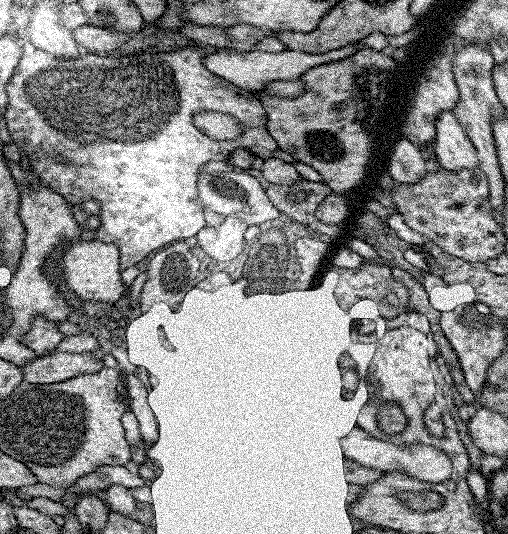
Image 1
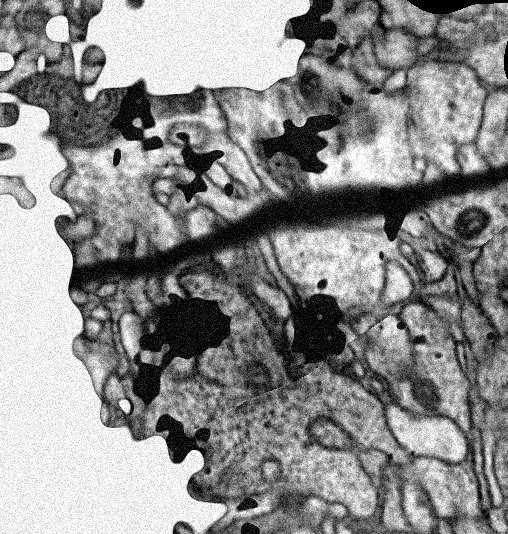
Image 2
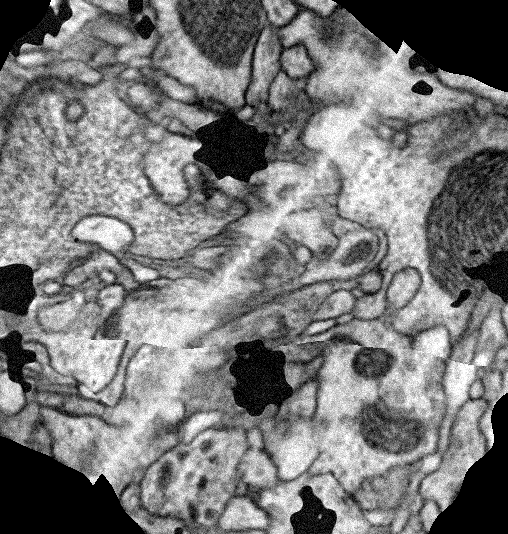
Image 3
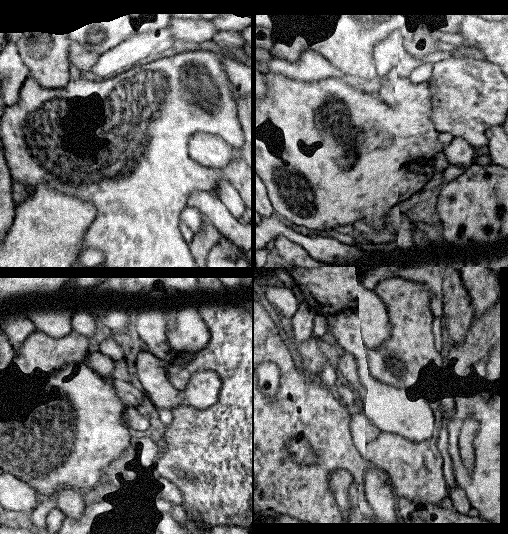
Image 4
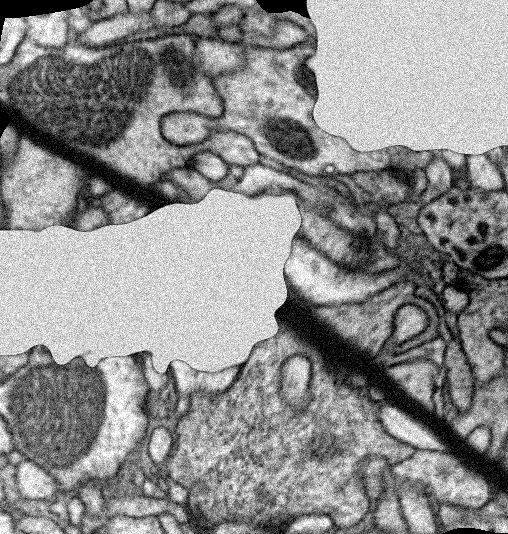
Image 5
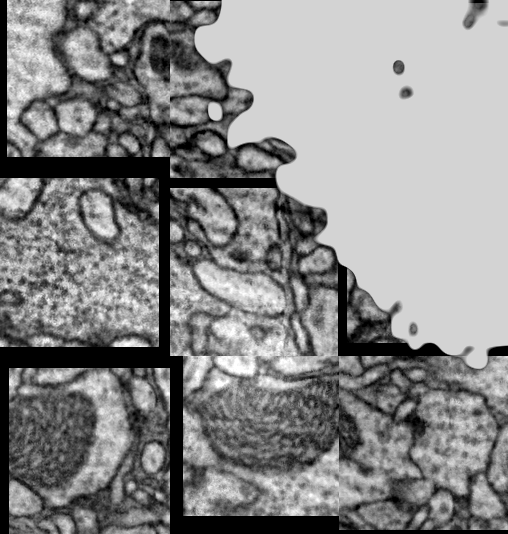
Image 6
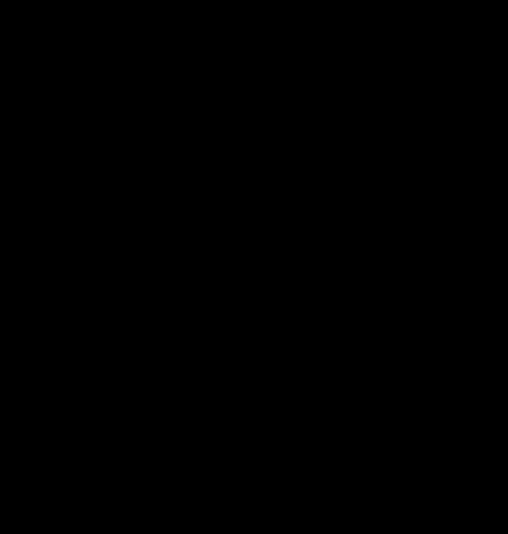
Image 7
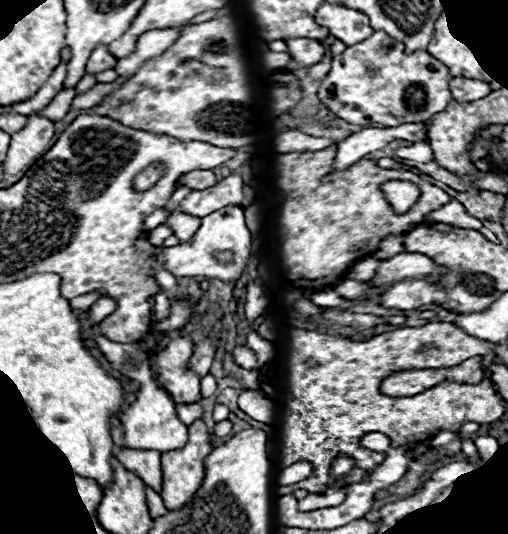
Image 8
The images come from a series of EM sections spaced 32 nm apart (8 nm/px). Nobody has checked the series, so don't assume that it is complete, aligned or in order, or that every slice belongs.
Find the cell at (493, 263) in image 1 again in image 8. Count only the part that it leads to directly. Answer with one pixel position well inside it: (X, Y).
(465, 89)

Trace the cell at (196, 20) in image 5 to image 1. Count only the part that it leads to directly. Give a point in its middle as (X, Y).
(204, 35)

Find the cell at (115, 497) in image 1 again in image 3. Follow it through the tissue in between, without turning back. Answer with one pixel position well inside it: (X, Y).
(114, 33)

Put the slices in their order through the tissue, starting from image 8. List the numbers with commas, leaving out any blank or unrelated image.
8, 2, 4, 5, 6, 3, 1

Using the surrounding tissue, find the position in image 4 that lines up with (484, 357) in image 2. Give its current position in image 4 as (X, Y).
(459, 334)

